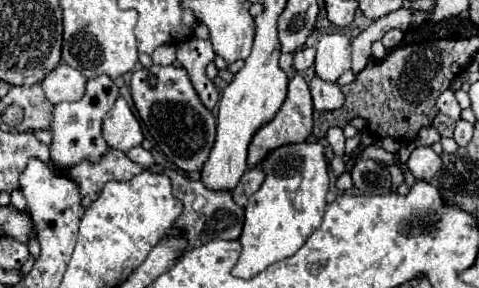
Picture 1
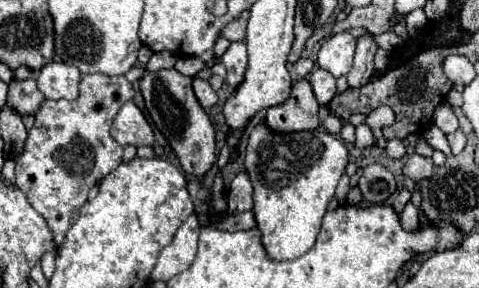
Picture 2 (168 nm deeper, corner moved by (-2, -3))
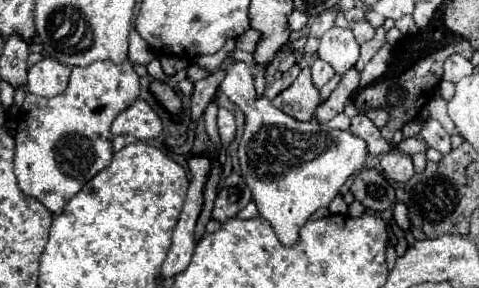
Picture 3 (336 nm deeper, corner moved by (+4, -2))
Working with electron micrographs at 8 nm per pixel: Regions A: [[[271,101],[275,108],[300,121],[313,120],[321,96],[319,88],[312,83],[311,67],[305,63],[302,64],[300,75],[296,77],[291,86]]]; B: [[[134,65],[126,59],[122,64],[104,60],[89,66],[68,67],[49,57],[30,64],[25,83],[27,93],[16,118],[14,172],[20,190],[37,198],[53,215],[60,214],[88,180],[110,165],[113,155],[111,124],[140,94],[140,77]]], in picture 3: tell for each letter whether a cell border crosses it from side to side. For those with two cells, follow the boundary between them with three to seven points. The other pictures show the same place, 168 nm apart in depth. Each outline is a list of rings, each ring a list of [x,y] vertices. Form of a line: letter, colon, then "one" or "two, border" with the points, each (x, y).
A: one
B: two, border (71, 67), (67, 85), (63, 92), (50, 97), (27, 93)

